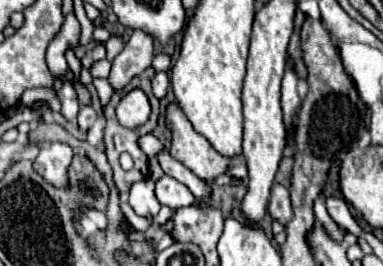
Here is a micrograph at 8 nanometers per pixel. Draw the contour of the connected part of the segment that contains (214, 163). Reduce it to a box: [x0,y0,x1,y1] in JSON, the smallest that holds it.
[165,101,237,181]

